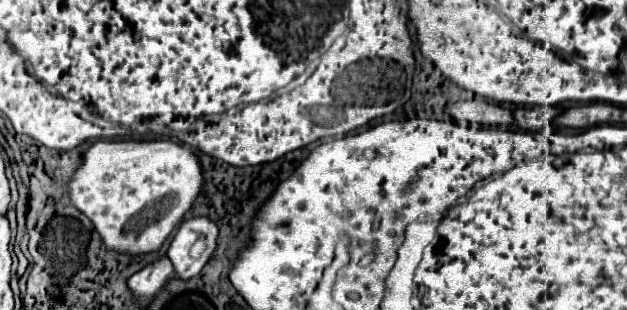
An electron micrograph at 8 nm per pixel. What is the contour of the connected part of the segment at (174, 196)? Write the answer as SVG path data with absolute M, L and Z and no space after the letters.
M97 140L81 158L81 164L75 168L67 184L67 196L71 204L93 222L105 248L117 254L137 256L159 252L167 236L181 224L205 188L205 174L199 156L188 145L171 140Z

